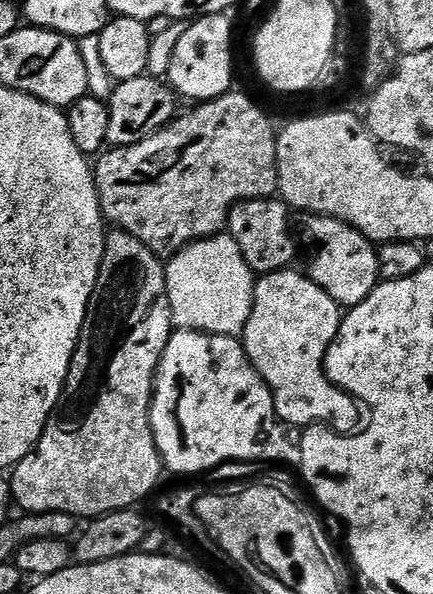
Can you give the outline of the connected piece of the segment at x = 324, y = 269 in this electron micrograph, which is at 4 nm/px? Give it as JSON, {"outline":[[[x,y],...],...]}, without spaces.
{"outline":[[[311,214],[309,219],[306,231],[318,246],[318,252],[308,268],[310,279],[320,285],[320,289],[324,289],[324,293],[328,293],[328,297],[332,297],[332,301],[336,301],[339,307],[349,309],[360,305],[380,282],[375,244],[354,227],[330,215]]]}

